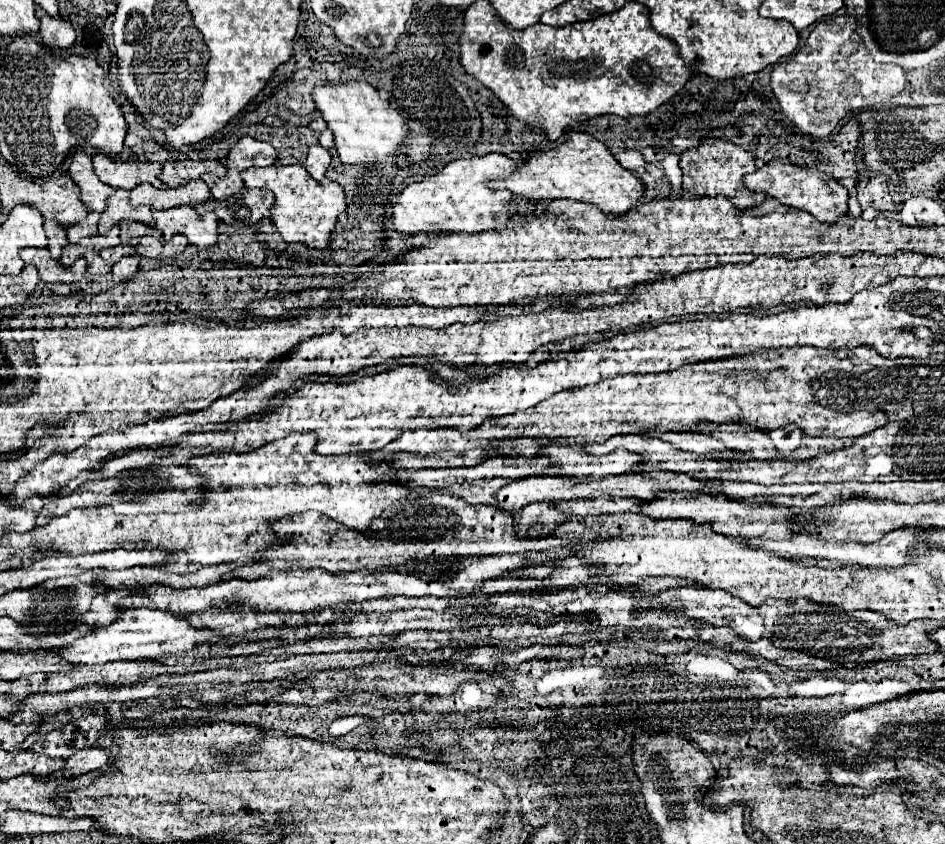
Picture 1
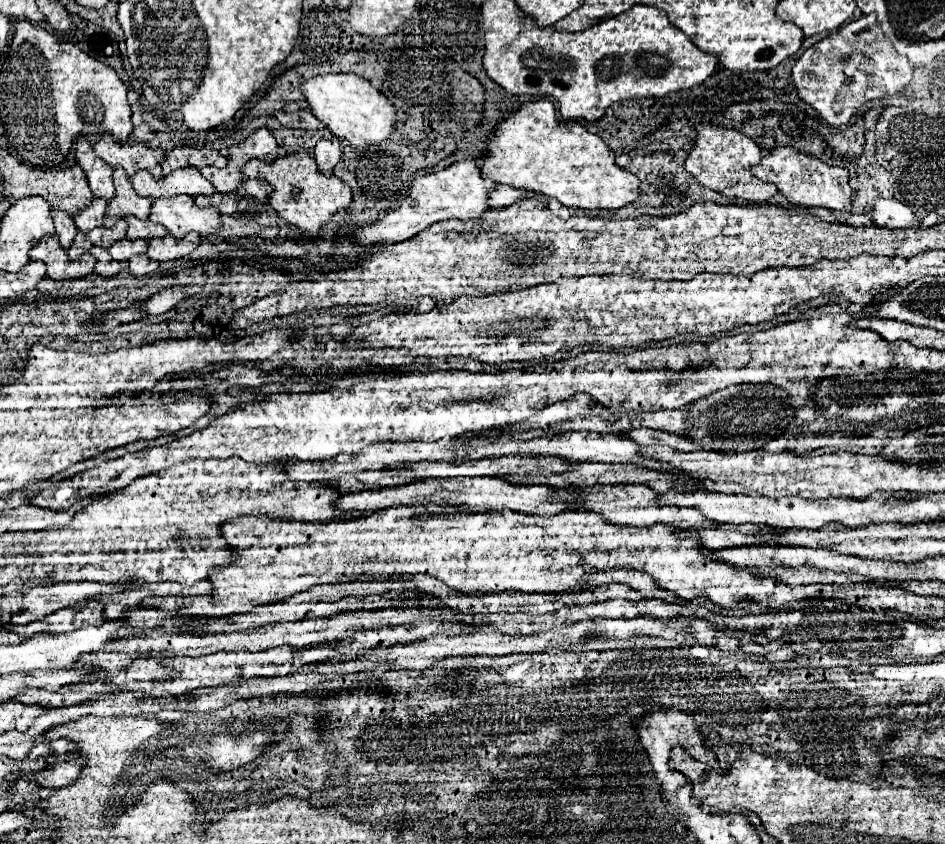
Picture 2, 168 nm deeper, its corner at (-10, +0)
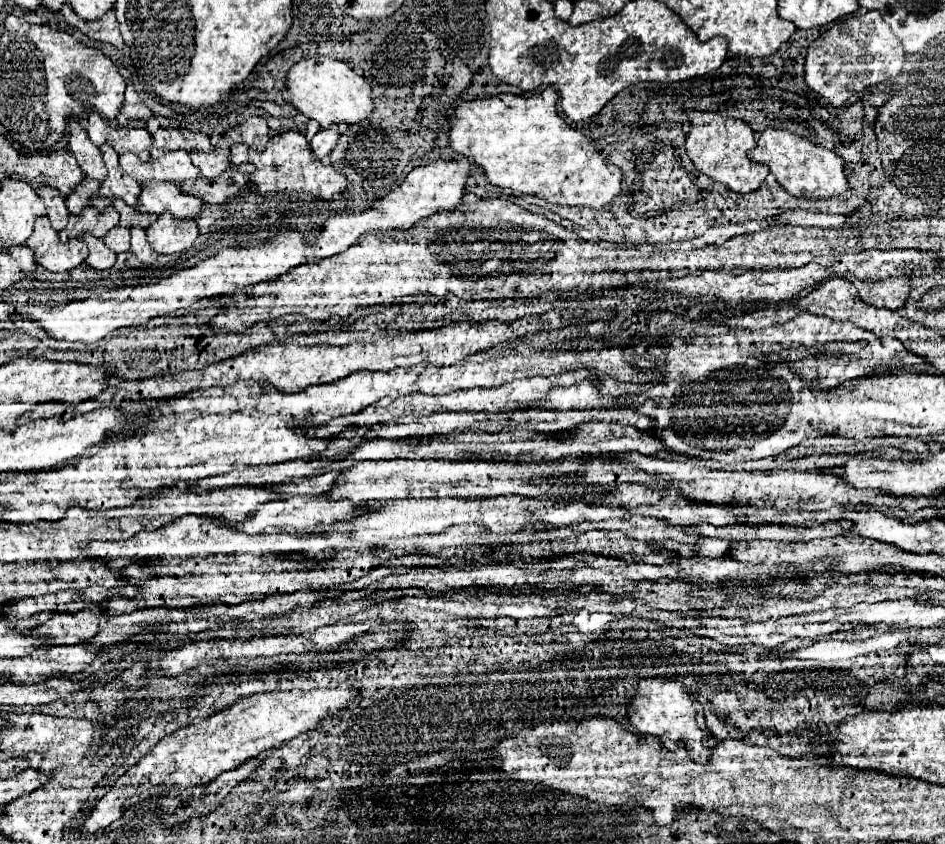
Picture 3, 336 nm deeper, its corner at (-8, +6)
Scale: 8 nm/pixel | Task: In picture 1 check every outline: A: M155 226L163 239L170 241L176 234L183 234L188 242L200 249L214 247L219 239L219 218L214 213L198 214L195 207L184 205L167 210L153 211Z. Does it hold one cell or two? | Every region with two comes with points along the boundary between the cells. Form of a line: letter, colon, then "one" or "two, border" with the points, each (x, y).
A: one

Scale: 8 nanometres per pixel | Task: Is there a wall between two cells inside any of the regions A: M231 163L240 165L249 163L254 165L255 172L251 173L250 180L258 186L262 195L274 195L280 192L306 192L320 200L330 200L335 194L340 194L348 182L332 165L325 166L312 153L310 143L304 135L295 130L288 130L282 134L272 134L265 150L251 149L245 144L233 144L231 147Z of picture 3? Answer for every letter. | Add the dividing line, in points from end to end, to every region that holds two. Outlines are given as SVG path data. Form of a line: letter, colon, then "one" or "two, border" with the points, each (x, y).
A: one

